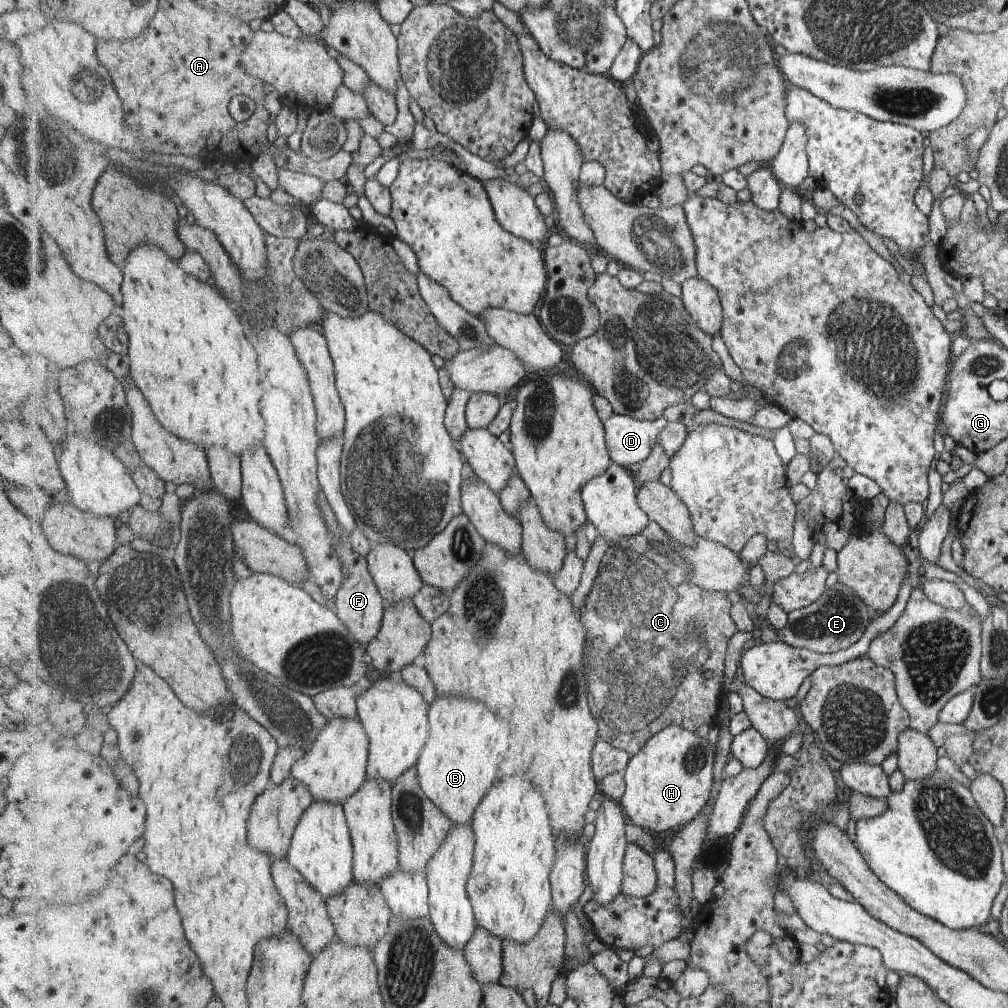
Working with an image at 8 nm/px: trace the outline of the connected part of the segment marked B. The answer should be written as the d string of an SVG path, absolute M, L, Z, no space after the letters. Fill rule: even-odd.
M437 696L430 704L429 714L428 741L416 764L421 786L433 804L449 815L453 824L472 826L473 814L483 801L483 796L495 784L505 752L509 750L509 726L483 702L471 698ZM461 716L467 716L465 720L475 720L475 732L467 732L469 728L459 724L459 720L463 720Z

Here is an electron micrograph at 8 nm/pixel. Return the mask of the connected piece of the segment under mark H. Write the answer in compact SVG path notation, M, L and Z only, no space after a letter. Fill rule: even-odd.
M670 724L666 729L654 734L637 754L632 755L626 770L626 791L621 800L629 822L655 832L677 831L679 826L688 825L712 798L715 781L716 750L707 735L699 736L678 724Z

